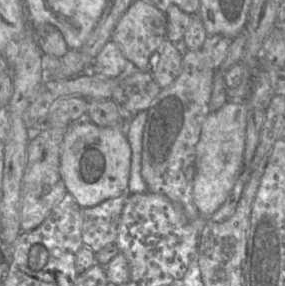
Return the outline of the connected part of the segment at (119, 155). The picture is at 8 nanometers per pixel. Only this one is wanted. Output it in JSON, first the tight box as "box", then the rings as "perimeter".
{"box":[61,117,132,208],"perimeter":[[[88,117],[68,126],[61,146],[61,175],[67,192],[82,208],[128,193],[132,150],[126,127],[101,127]]]}

